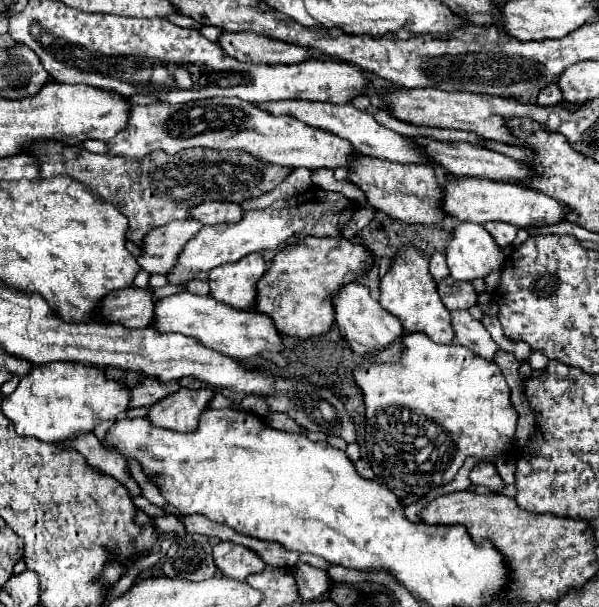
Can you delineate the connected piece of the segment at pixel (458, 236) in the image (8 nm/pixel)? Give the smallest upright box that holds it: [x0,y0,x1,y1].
[445,223,505,281]

